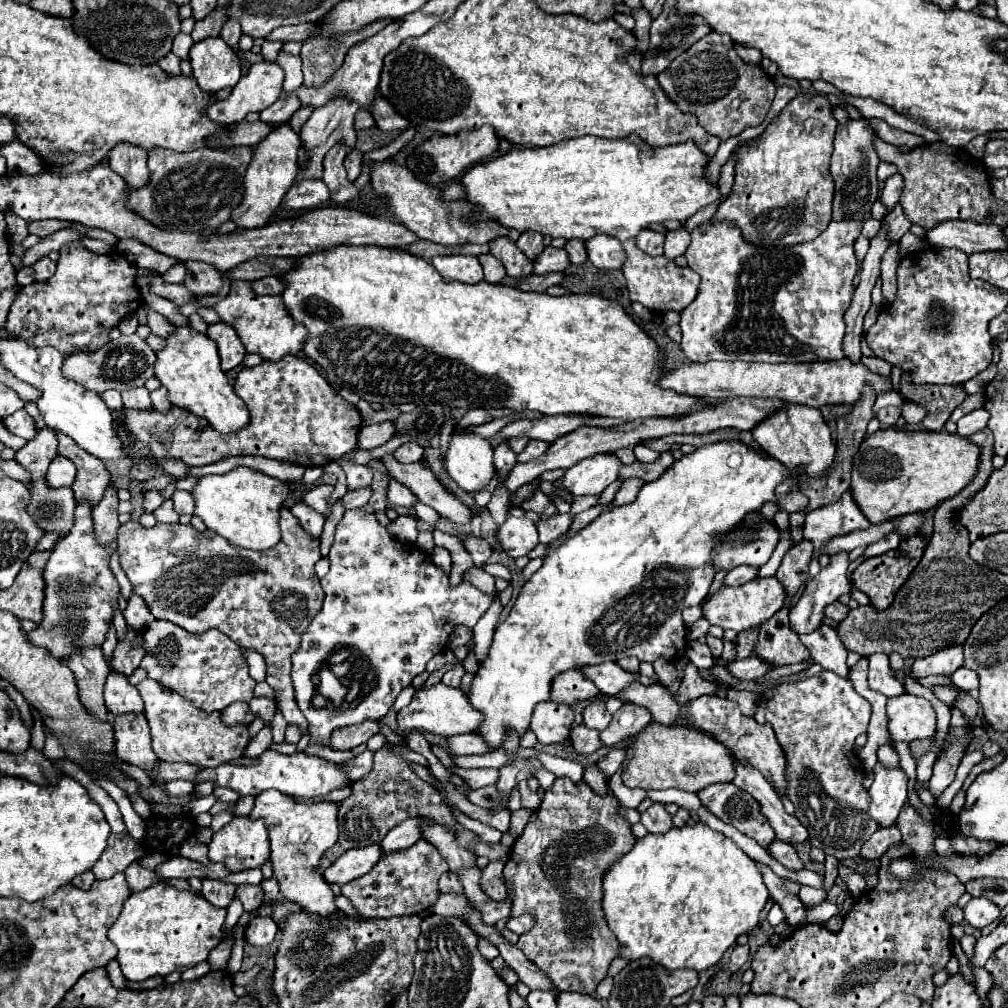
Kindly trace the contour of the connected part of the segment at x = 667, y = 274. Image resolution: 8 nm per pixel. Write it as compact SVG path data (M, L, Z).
M633 238L625 240L623 248L627 252L627 262L623 266L623 274L627 280L629 298L633 302L639 302L653 312L669 312L669 310L681 312L683 308L687 308L697 298L697 286L701 282L701 278L697 278L697 272L693 272L687 266L679 268L673 260L669 260L665 256L653 258L649 254L641 252Z

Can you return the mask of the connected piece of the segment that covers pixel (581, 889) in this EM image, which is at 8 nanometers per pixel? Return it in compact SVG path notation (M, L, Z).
M557 778L553 782L553 786L549 790L545 790L545 796L543 796L543 802L539 806L539 810L535 810L525 826L525 832L515 840L513 844L513 850L511 850L511 860L505 864L505 870L503 870L503 876L513 882L513 908L511 908L511 916L519 916L519 914L525 914L525 912L531 912L535 914L537 922L533 926L531 932L519 936L519 942L517 942L517 948L541 970L545 972L545 976L553 982L553 986L557 986L557 990L569 990L569 992L581 992L581 994L593 994L595 988L599 986L599 982L607 976L607 970L609 970L609 964L619 956L617 950L619 950L619 942L617 938L613 938L613 932L609 930L607 922L605 922L605 914L601 910L601 882L603 882L603 876L605 876L605 870L609 870L609 866L613 866L613 862L621 860L623 854L627 854L631 848L633 848L633 842L637 840L631 832L631 824L619 814L619 800L615 798L613 792L609 792L607 796L599 796L595 794L595 790L591 790L583 780L579 782L573 782L571 778Z

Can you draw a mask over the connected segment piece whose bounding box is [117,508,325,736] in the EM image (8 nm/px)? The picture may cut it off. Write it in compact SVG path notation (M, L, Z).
M281 508L281 540L277 546L253 552L241 550L225 542L225 538L213 534L213 530L197 532L193 526L183 524L155 524L153 528L143 528L139 520L129 520L119 528L119 564L127 574L129 582L135 586L153 616L157 620L169 620L189 632L205 632L217 628L227 634L241 648L259 652L267 662L267 684L275 690L277 708L283 712L289 724L297 724L301 736L307 734L307 720L301 714L293 686L291 686L291 654L299 648L301 632L309 626L313 616L321 610L325 592L315 574L315 562L321 558L319 538L307 534L297 518Z

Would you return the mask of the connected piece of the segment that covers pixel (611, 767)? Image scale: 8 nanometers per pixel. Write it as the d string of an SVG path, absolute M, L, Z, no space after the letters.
M611 748L611 752L597 762L597 766L609 778L609 776L613 776L619 770L619 766L621 766L623 760L625 760L625 748Z

